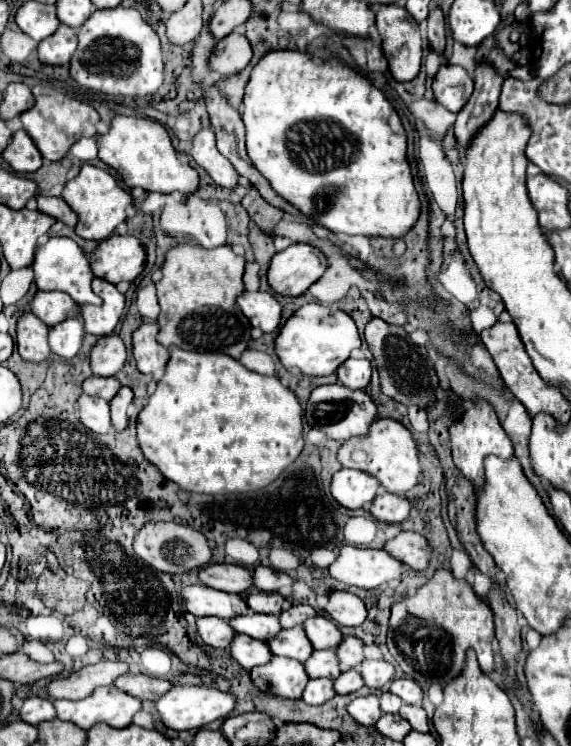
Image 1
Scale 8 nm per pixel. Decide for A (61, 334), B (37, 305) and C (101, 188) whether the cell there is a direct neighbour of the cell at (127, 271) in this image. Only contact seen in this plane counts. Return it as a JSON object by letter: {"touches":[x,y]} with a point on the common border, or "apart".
{"A":"apart","B":"apart","C":{"touches":[106,238]}}

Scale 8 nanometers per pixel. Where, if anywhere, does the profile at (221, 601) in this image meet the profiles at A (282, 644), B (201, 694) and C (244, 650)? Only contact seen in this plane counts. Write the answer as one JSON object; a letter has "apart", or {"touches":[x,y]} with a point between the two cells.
{"A":"apart","B":"apart","C":"apart"}

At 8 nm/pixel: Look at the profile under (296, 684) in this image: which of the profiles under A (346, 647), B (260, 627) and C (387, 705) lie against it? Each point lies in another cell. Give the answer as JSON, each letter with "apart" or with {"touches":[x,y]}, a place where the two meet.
{"A":"apart","B":"apart","C":"apart"}

